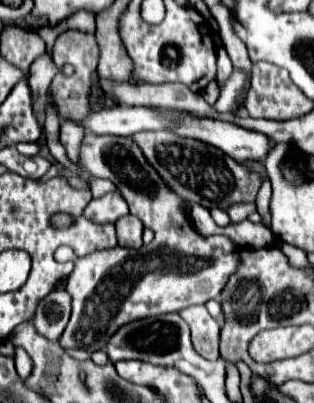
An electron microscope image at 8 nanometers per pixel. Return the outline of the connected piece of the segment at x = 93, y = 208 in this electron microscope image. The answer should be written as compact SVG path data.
M111 191L99 199L93 199L85 207L85 215L95 223L115 223L119 217L129 215L129 207L127 201L121 197L121 193Z

